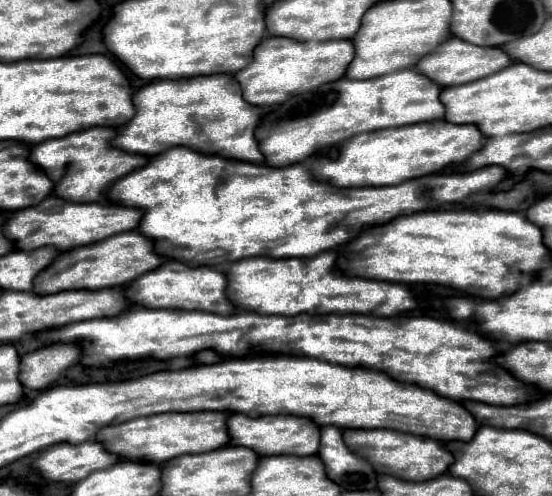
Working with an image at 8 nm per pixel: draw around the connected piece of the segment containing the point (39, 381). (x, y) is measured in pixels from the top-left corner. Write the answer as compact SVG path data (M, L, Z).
M43 345L21 357L19 379L23 387L45 389L81 357L77 345Z

